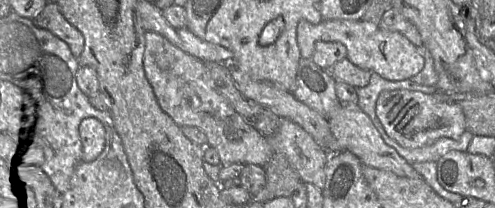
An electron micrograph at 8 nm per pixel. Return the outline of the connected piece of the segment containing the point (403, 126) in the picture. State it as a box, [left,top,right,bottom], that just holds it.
[376,89,467,148]

